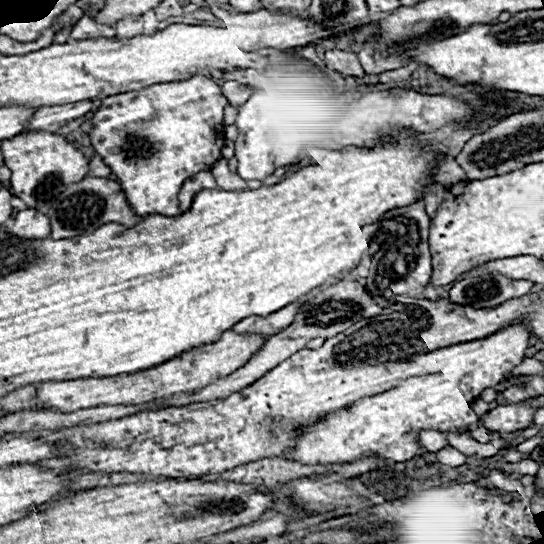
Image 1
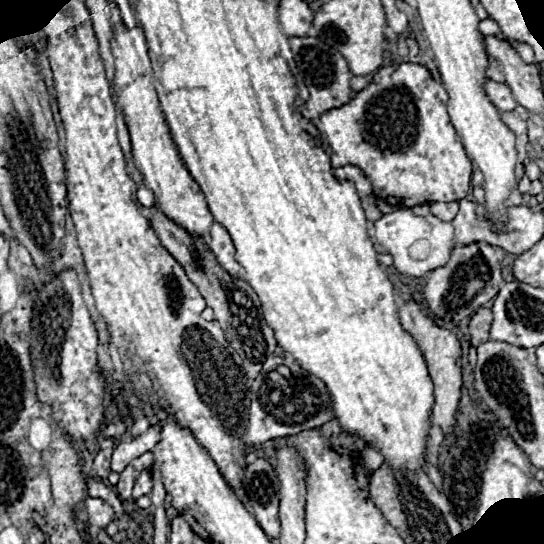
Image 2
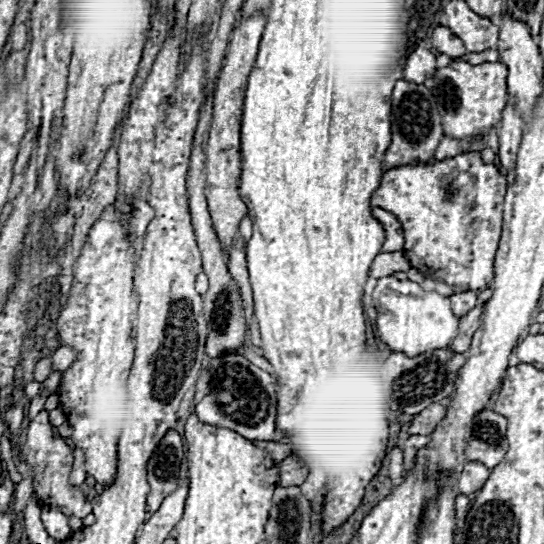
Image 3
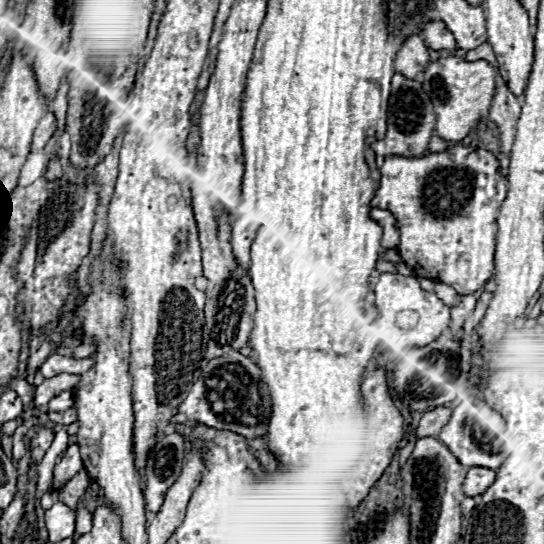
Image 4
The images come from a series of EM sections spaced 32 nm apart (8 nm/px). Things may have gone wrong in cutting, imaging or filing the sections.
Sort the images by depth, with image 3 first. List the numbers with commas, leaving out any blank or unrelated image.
3, 1, 4, 2

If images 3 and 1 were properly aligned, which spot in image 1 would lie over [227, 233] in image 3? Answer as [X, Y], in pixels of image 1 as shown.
[259, 338]

